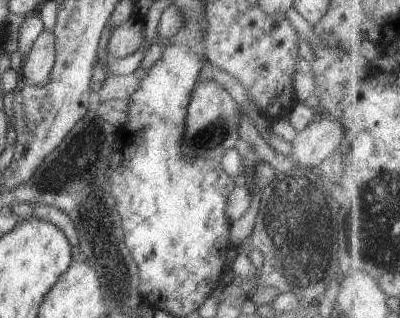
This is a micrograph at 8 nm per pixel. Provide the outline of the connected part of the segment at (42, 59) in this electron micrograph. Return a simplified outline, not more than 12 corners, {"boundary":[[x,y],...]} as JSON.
{"boundary":[[42,30],[20,67],[21,81],[50,80],[55,38]]}

